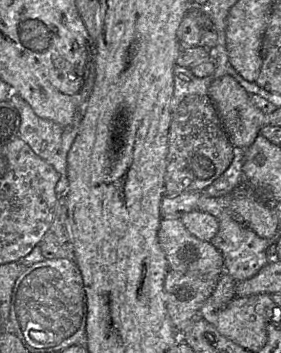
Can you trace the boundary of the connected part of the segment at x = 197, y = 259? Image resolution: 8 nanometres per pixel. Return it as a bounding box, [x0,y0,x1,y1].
[158,218,224,274]

